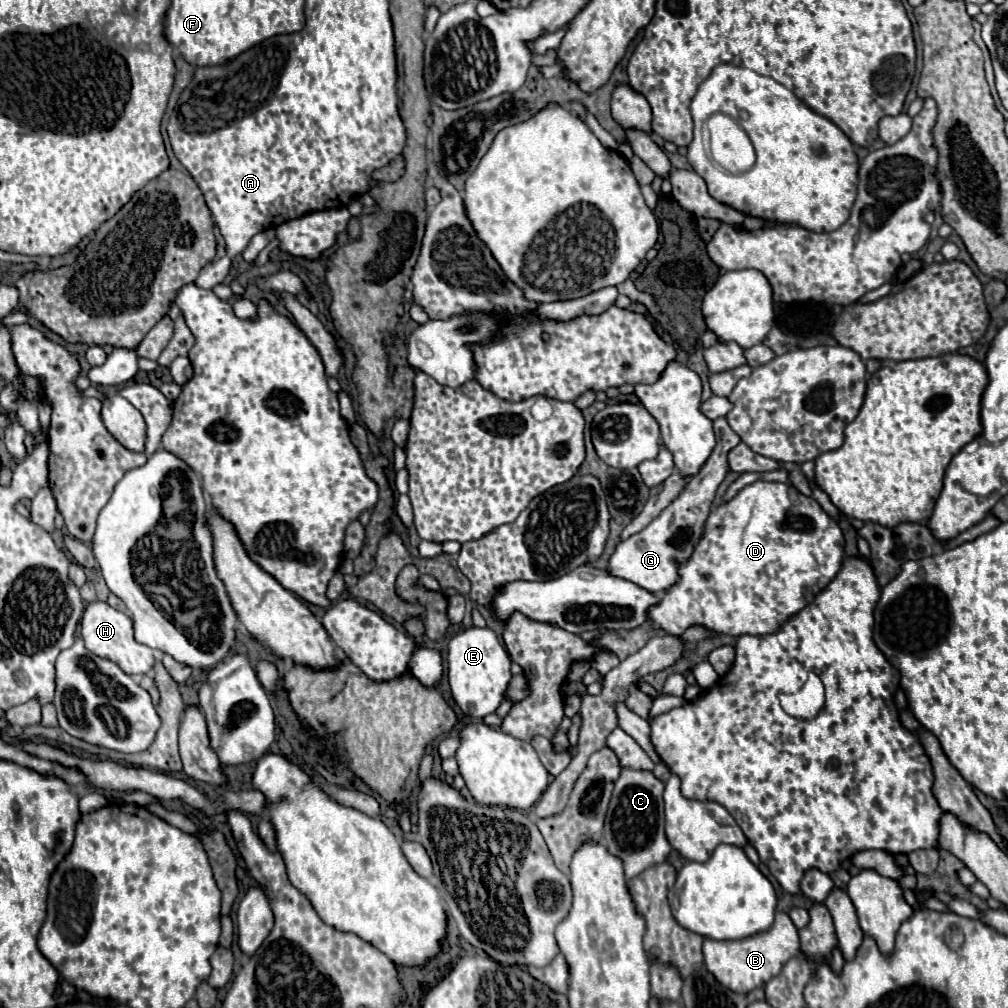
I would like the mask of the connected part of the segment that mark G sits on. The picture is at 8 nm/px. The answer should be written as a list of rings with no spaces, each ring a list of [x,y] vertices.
[[[724,417],[714,421],[714,433],[716,433],[718,443],[710,459],[698,471],[698,475],[692,477],[688,487],[648,527],[628,537],[626,541],[618,543],[616,551],[608,559],[608,573],[612,573],[614,577],[632,581],[634,585],[640,585],[642,589],[648,589],[650,593],[662,593],[664,589],[668,589],[670,585],[678,581],[676,567],[690,557],[696,541],[700,539],[704,521],[710,513],[714,493],[728,473],[728,453],[740,443],[740,437],[730,429]]]

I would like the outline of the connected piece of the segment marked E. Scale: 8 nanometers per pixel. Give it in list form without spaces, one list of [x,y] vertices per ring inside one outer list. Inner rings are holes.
[[[486,627],[486,629],[466,629],[458,633],[450,643],[448,643],[448,681],[452,687],[454,701],[458,707],[470,715],[470,717],[486,717],[490,713],[496,713],[500,703],[506,697],[512,671],[510,671],[510,657],[506,649],[498,643],[496,635]]]

